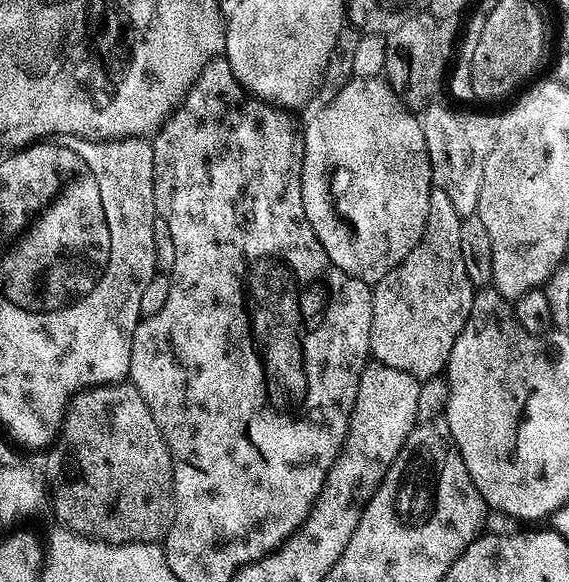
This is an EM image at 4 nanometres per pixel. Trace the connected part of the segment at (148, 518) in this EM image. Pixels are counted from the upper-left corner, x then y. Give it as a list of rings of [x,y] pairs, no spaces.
[[[117,383],[115,385],[95,385],[92,389],[82,389],[75,393],[64,412],[64,421],[60,424],[60,431],[56,440],[47,450],[48,458],[44,461],[42,477],[46,482],[47,492],[52,497],[52,509],[61,522],[63,528],[73,533],[98,541],[105,541],[108,545],[129,545],[130,543],[156,543],[163,538],[172,526],[172,456],[166,447],[166,439],[162,439],[162,431],[158,431],[158,423],[154,423],[154,415],[150,415],[150,407],[146,407],[146,399],[138,395],[138,391],[130,383]]]

